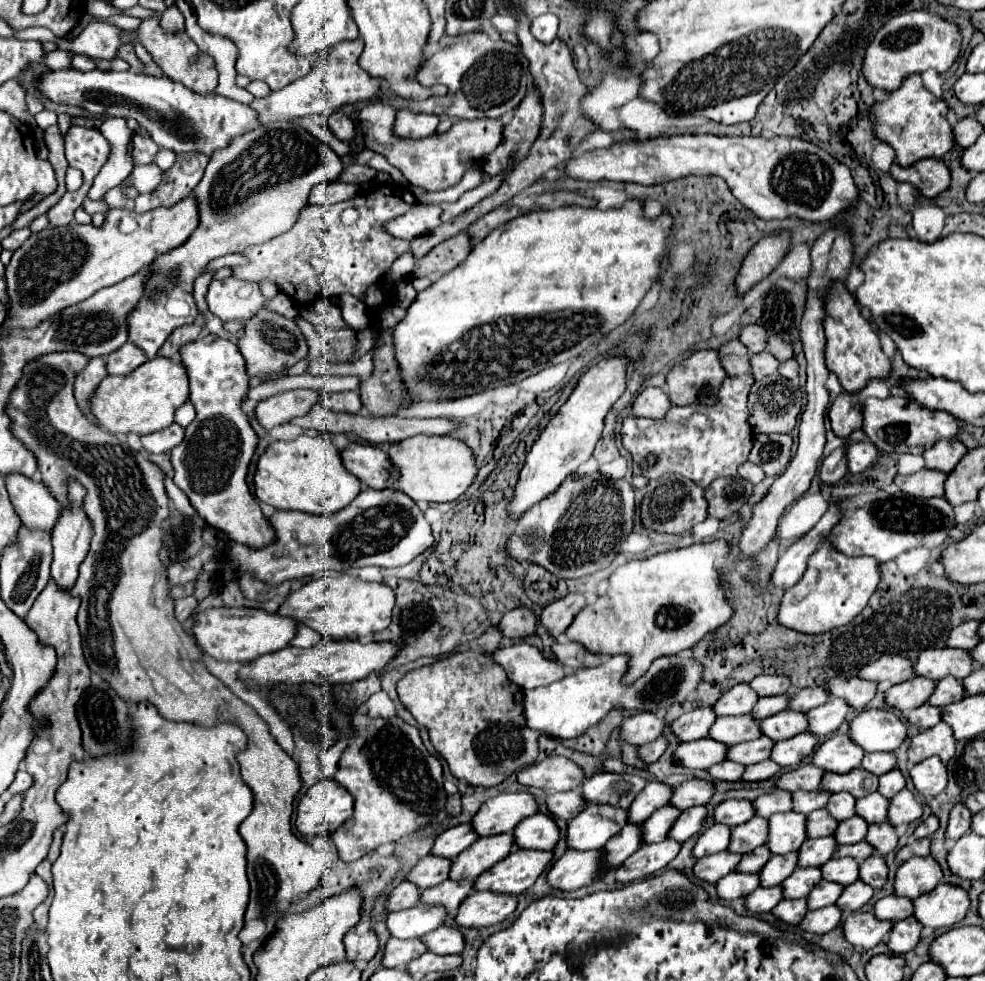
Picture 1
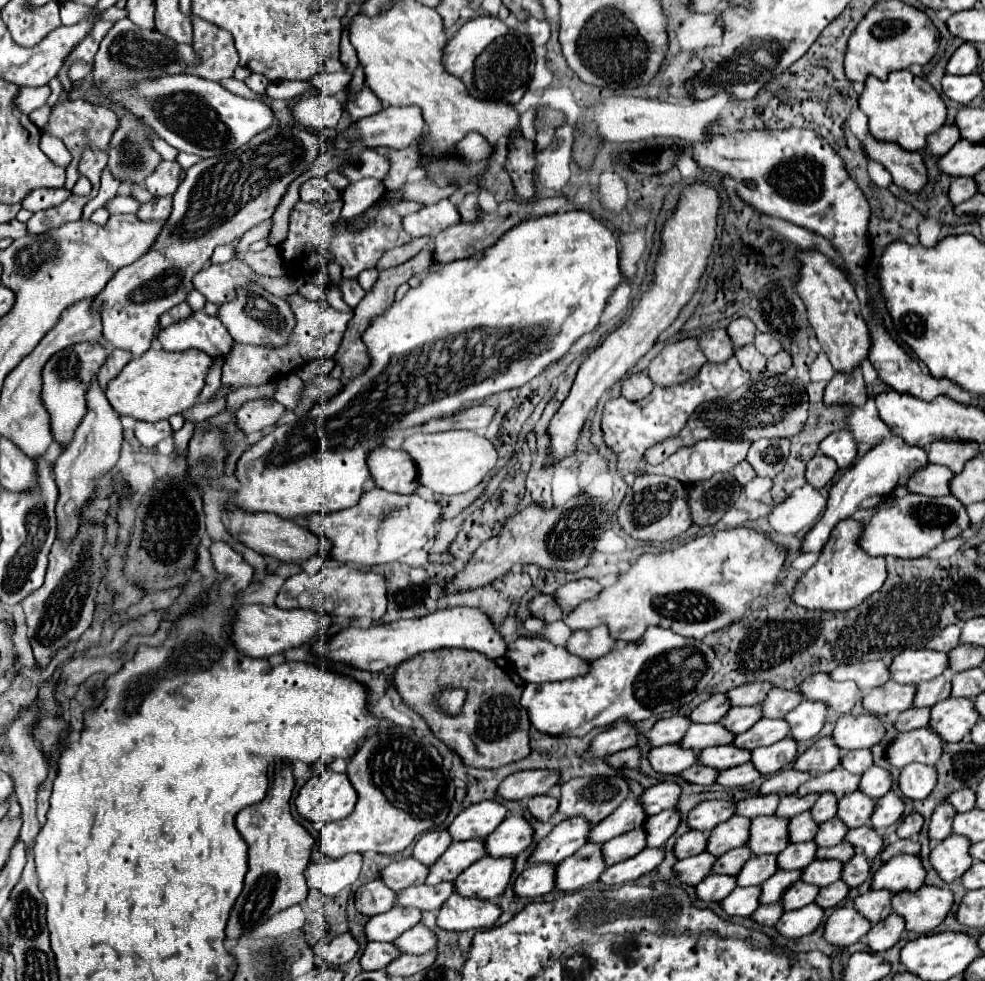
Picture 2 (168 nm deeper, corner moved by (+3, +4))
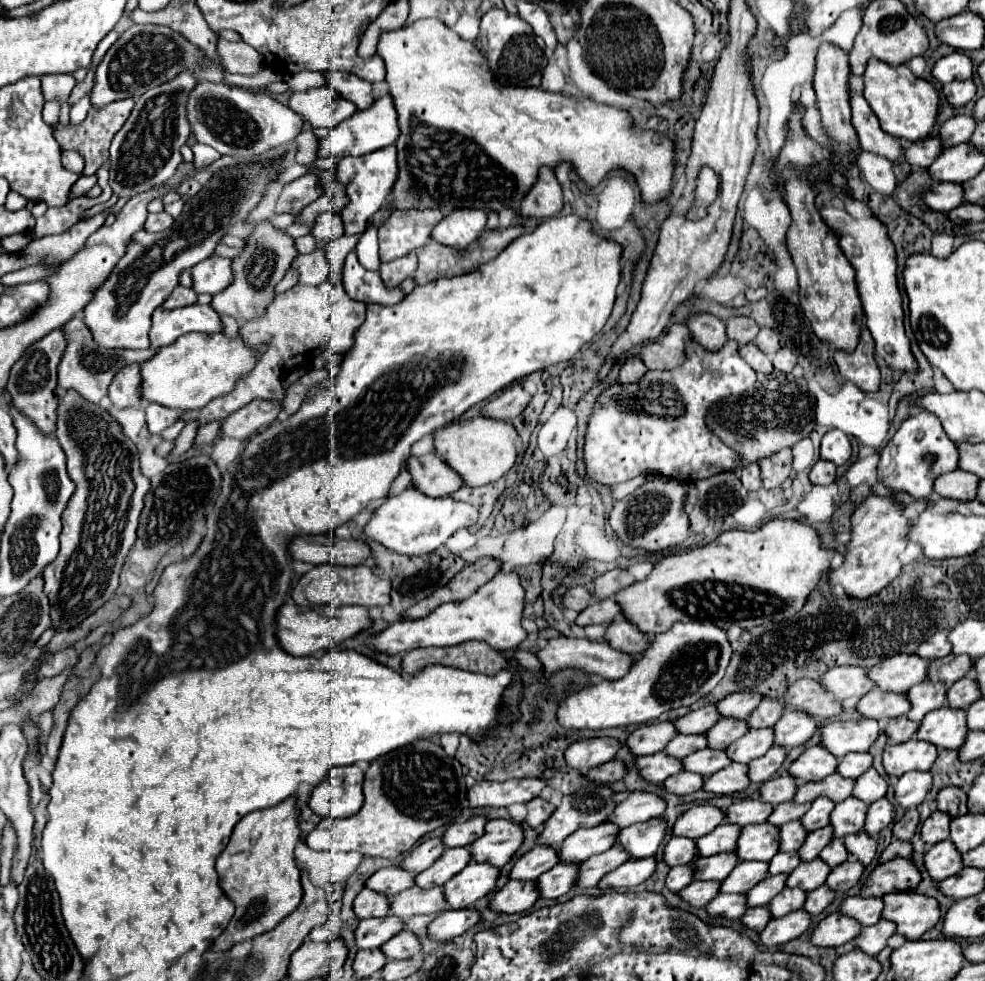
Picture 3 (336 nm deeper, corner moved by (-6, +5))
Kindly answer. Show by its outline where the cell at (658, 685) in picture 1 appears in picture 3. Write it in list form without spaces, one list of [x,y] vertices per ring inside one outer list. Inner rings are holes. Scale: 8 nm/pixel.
[[[674,623],[668,631],[654,635],[648,649],[634,661],[630,671],[616,681],[600,681],[578,691],[568,691],[556,711],[564,729],[608,729],[642,725],[670,709],[692,705],[706,697],[724,677],[732,649],[720,627],[704,623]]]

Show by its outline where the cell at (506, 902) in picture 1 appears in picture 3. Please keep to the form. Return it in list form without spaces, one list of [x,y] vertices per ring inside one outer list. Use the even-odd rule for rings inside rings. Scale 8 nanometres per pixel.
[[[448,909],[428,925],[428,935],[430,939],[450,941],[472,929],[478,921],[480,921],[480,913],[476,909],[458,909],[458,911]]]

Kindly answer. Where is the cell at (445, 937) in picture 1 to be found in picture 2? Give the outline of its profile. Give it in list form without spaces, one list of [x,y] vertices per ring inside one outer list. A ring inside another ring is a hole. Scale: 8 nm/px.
[[[417,924],[417,928],[409,928],[409,932],[403,932],[403,936],[393,942],[395,948],[401,948],[401,954],[423,954],[427,950],[433,950],[435,944],[435,934],[423,924]]]

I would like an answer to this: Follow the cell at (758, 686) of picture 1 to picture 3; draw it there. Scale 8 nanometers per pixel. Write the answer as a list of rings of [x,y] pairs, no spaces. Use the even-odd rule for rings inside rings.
[[[742,691],[742,693],[734,693],[728,695],[726,699],[718,701],[718,711],[722,717],[736,717],[736,719],[748,719],[750,713],[758,707],[758,703],[764,697],[760,693],[754,691]]]

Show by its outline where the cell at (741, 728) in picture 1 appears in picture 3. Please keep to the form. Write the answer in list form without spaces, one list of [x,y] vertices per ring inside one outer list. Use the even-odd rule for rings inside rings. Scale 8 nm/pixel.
[[[698,733],[698,735],[676,735],[676,739],[670,741],[670,745],[666,747],[666,753],[672,755],[672,757],[678,757],[678,759],[684,759],[686,755],[694,753],[694,751],[700,751],[704,749],[708,743],[706,735],[704,733]]]

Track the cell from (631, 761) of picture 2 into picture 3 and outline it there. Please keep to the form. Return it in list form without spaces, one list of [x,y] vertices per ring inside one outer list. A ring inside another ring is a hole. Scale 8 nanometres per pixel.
[[[612,759],[604,765],[598,765],[594,767],[590,773],[586,773],[590,779],[598,781],[598,783],[614,783],[614,781],[620,781],[624,779],[624,775],[628,773],[628,767],[624,761],[618,761],[618,759]]]

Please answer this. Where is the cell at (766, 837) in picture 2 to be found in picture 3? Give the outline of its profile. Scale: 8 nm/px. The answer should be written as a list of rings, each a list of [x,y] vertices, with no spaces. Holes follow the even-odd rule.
[[[772,823],[742,827],[738,837],[740,861],[770,861],[780,851],[780,829]]]

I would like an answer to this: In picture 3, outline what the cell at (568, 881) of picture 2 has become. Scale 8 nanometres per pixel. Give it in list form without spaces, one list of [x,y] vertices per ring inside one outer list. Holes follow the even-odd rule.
[[[562,861],[562,863],[554,865],[550,871],[542,873],[536,881],[540,897],[558,899],[558,897],[566,895],[570,889],[576,887],[578,877],[580,877],[580,863]]]

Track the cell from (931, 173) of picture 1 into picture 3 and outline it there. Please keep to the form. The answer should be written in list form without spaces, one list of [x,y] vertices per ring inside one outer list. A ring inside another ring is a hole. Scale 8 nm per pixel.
[[[852,95],[852,125],[858,133],[858,141],[862,151],[870,151],[890,159],[892,163],[904,161],[904,143],[898,141],[894,135],[888,135],[880,129],[876,115],[872,113],[870,105],[862,95]]]

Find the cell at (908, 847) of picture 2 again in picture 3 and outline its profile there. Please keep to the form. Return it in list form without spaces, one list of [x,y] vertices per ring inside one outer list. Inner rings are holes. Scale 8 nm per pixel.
[[[892,841],[880,855],[880,861],[890,861],[894,857],[910,857],[912,855],[912,843],[910,841]]]

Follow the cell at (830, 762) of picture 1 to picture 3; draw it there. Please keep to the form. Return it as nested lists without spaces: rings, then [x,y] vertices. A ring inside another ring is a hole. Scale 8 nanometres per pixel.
[[[814,745],[808,747],[788,769],[788,773],[796,779],[806,779],[806,781],[818,781],[824,779],[826,775],[834,773],[838,767],[838,757],[834,757],[824,745]]]

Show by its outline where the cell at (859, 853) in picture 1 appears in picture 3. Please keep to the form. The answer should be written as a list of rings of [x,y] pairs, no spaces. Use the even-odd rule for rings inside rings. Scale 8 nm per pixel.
[[[834,839],[828,847],[824,847],[824,849],[822,849],[820,859],[822,859],[822,861],[826,861],[830,867],[836,867],[836,865],[844,863],[844,861],[848,859],[848,855],[850,855],[850,853],[846,851],[844,841],[842,841],[842,839]]]

